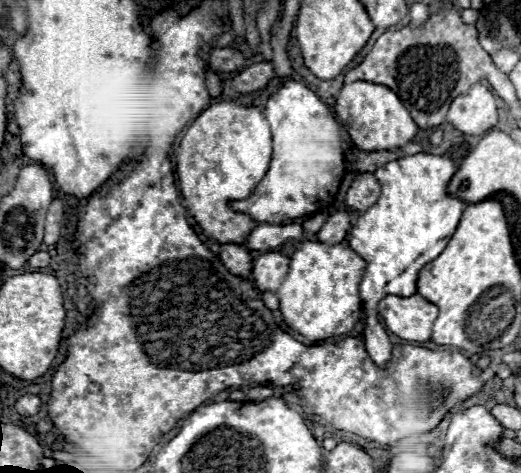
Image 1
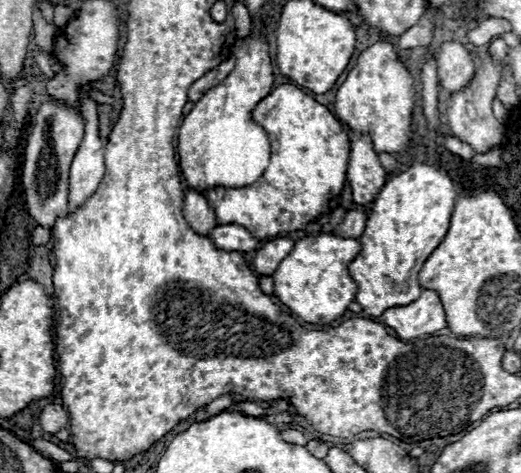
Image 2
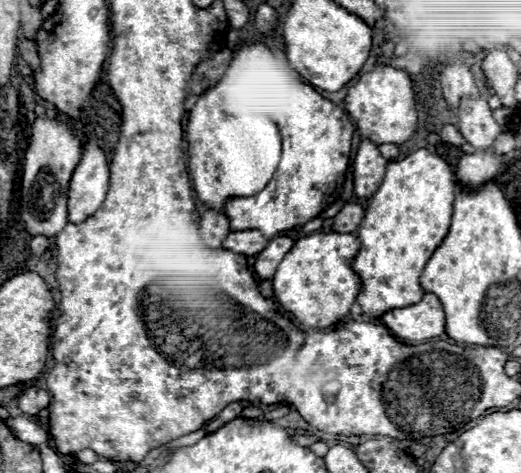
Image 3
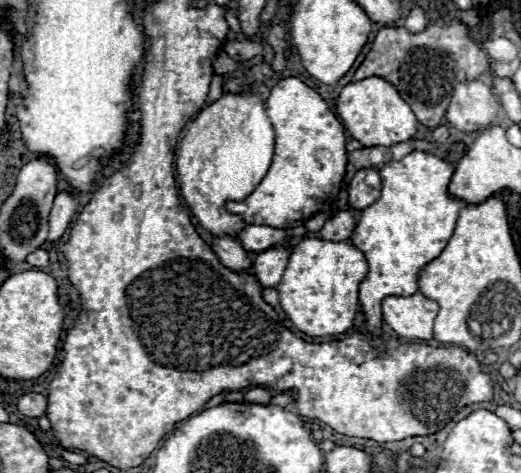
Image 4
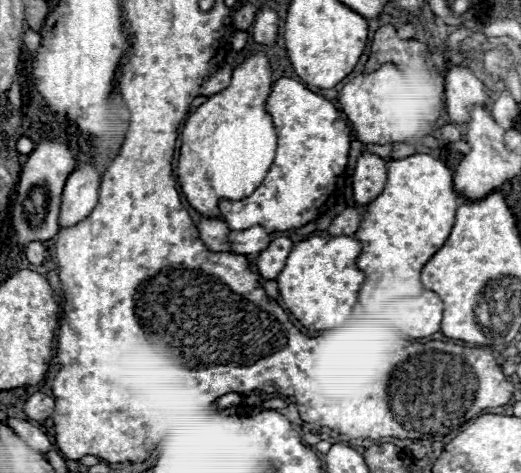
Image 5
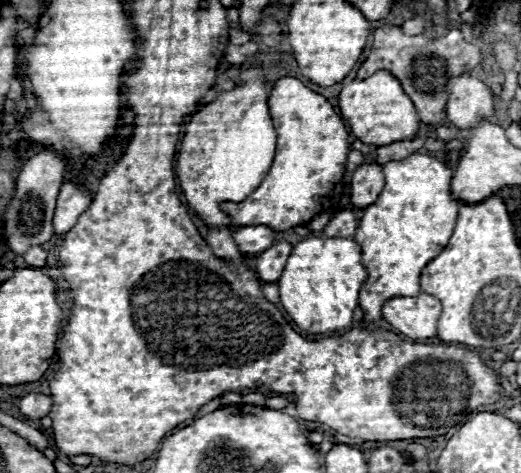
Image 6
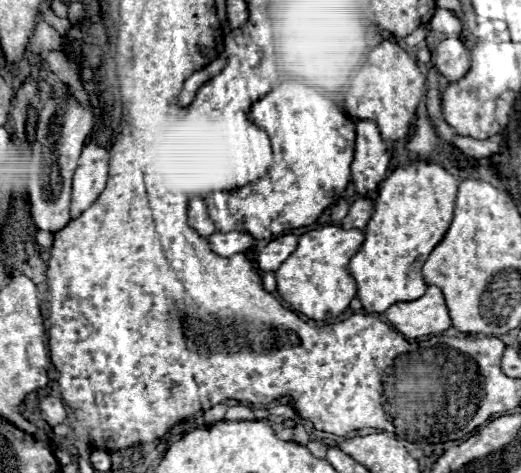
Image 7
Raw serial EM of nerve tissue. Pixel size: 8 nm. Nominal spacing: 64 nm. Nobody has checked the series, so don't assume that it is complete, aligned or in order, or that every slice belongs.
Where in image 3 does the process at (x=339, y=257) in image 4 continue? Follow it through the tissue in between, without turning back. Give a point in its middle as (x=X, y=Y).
(x=315, y=280)

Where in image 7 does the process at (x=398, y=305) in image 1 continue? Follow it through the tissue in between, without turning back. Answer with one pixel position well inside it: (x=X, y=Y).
(x=428, y=315)

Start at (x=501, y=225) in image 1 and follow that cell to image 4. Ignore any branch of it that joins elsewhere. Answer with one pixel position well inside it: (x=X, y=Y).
(x=479, y=280)

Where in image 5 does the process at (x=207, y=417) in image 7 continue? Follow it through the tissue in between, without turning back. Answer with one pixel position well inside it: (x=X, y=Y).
(x=231, y=399)

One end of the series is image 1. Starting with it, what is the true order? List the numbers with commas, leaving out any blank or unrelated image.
1, 4, 6, 5, 3, 2, 7

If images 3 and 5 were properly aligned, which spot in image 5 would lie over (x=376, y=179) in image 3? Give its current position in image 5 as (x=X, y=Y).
(x=377, y=181)

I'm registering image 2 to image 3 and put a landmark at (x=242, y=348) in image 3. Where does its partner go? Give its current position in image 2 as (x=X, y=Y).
(x=241, y=342)

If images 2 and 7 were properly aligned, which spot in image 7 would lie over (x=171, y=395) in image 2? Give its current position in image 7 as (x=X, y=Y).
(x=171, y=396)

